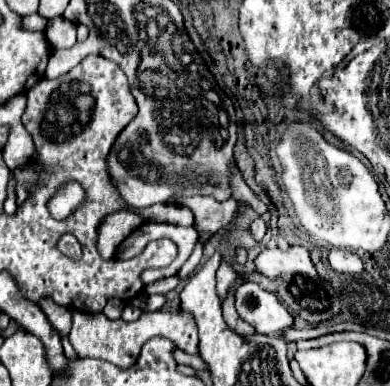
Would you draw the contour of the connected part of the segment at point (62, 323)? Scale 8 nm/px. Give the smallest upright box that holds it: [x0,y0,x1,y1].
[39,297,71,337]

